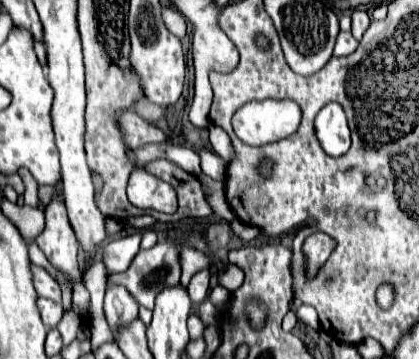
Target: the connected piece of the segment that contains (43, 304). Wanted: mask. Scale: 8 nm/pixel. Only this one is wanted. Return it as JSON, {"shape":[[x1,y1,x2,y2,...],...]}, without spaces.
{"shape":[[37,299,37,307,41,311,41,317,43,317,43,323,47,329,53,329,59,325,59,321,63,319,63,307,55,301,49,301,49,299]]}

